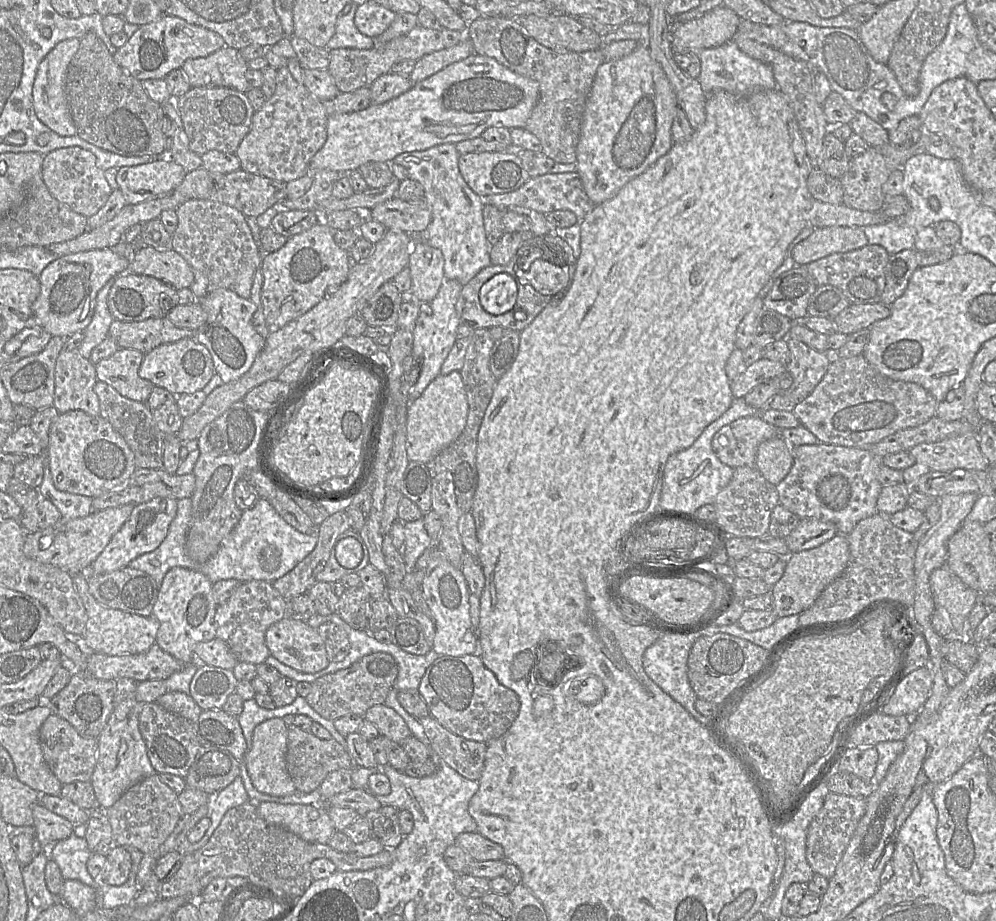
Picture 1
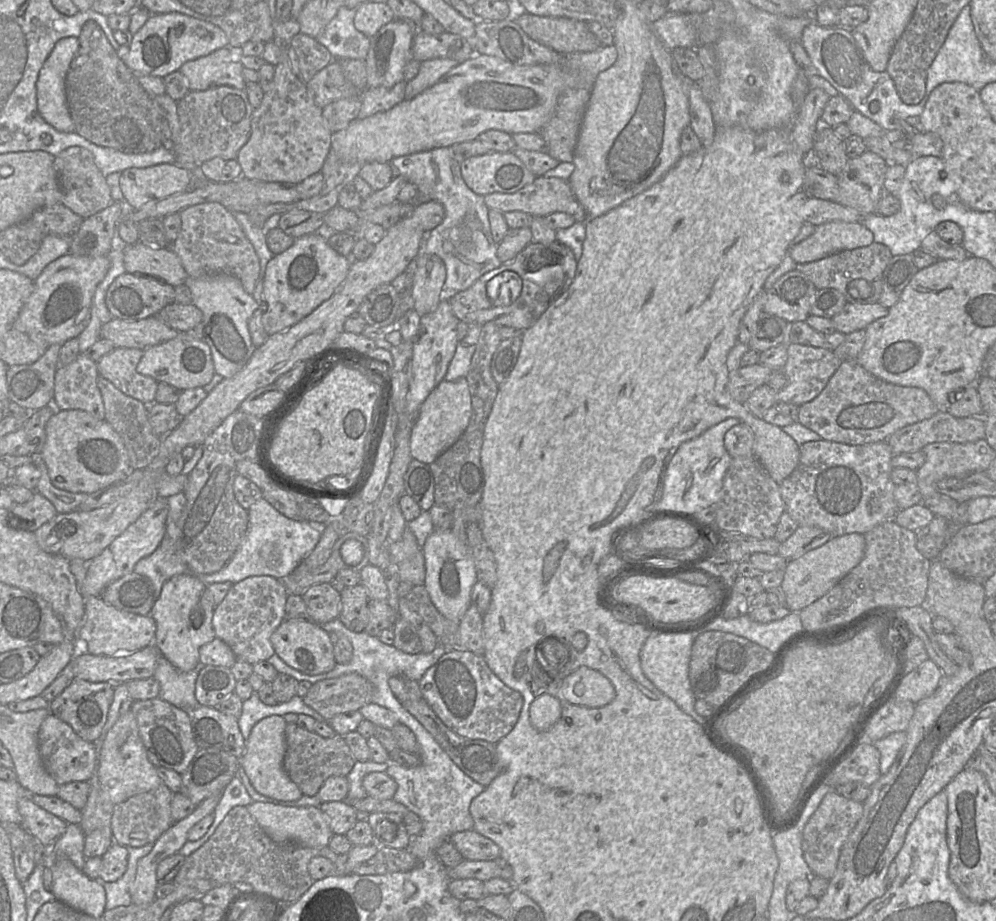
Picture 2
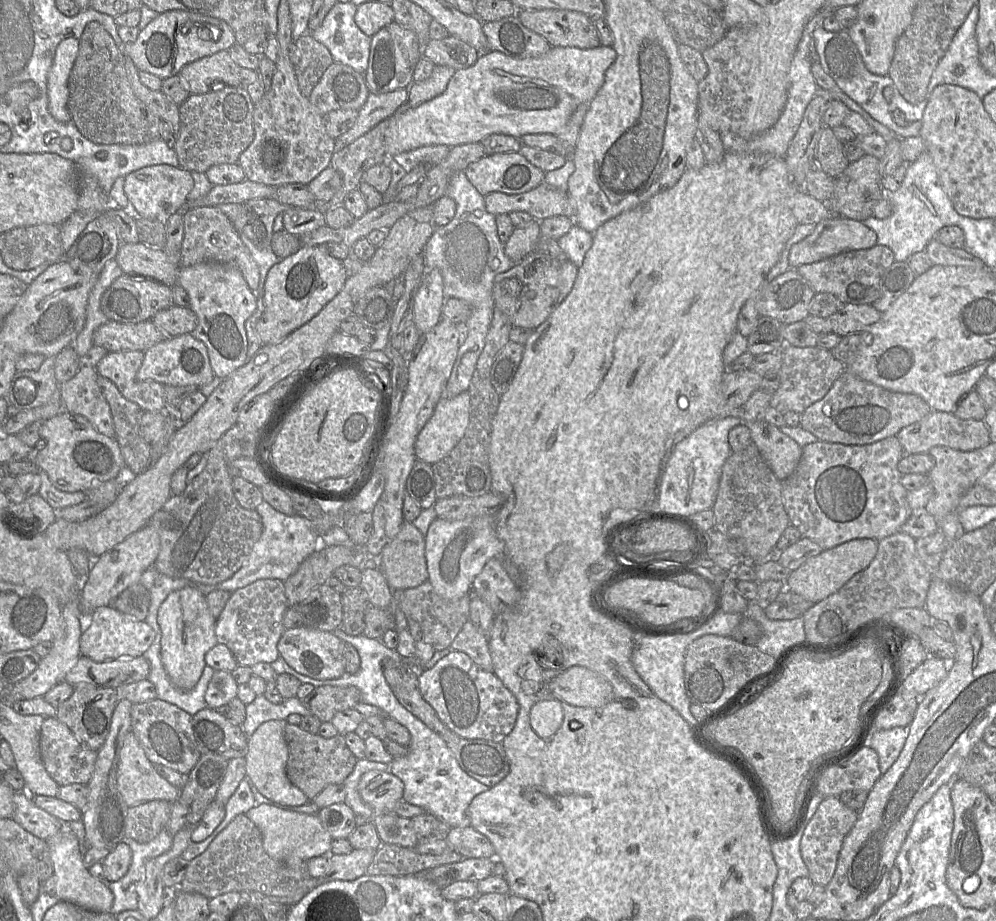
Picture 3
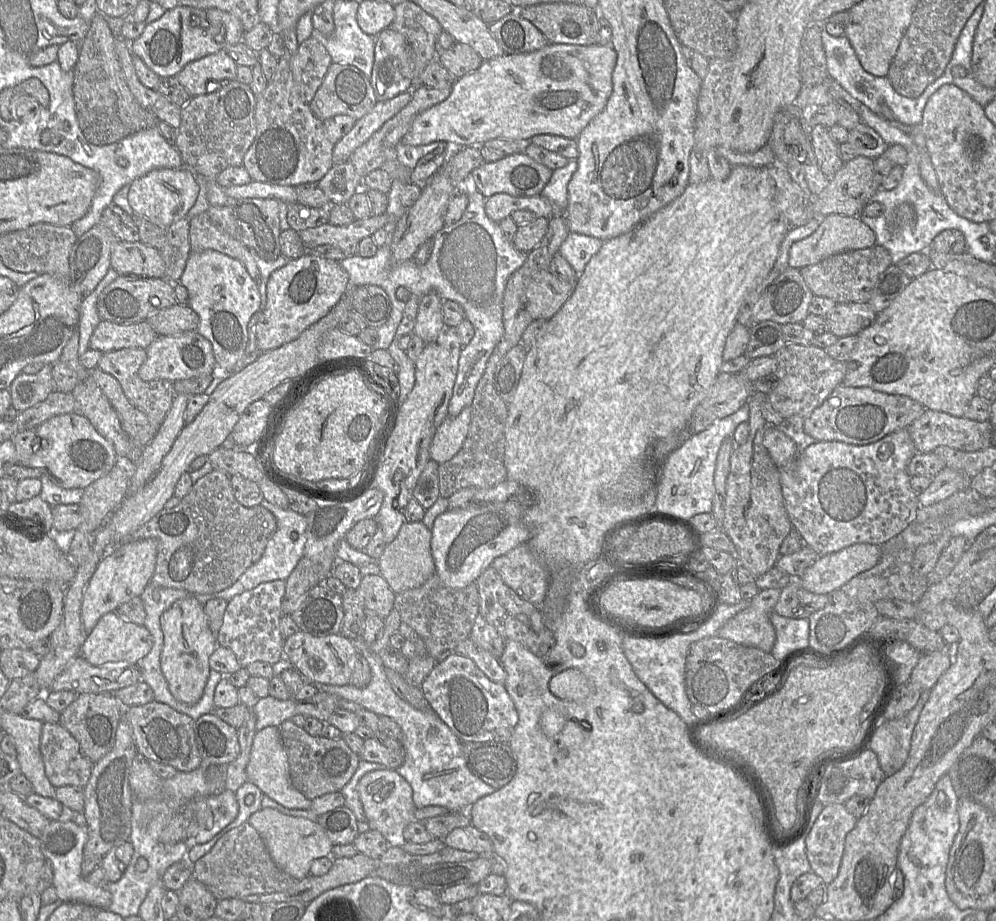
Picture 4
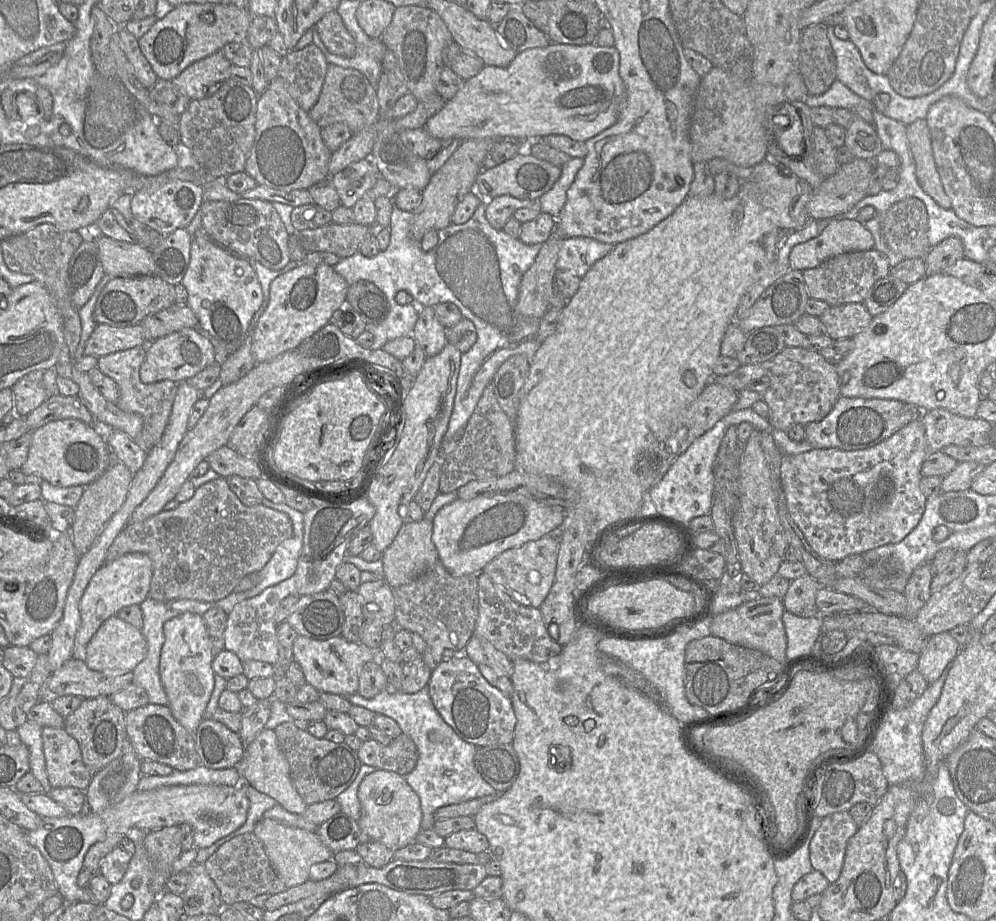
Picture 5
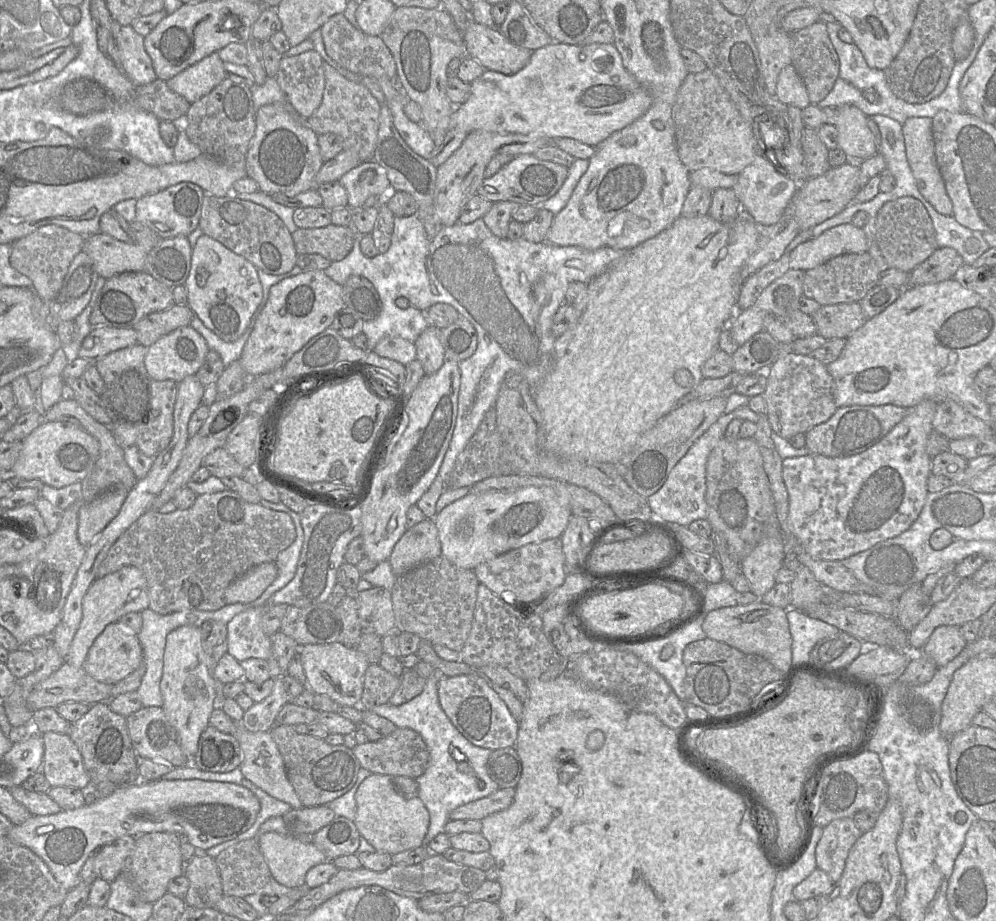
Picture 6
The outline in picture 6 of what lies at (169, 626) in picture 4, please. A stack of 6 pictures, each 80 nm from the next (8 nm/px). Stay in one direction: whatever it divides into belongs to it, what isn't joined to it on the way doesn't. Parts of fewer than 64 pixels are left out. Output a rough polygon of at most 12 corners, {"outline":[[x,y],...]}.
{"outline":[[201,628],[166,637],[162,709],[189,760],[214,710]]}

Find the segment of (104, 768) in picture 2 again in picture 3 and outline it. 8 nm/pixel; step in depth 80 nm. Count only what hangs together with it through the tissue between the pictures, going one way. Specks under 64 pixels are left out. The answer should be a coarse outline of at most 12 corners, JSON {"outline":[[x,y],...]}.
{"outline":[[132,731],[116,758],[128,807],[173,803],[181,789],[155,770]]}

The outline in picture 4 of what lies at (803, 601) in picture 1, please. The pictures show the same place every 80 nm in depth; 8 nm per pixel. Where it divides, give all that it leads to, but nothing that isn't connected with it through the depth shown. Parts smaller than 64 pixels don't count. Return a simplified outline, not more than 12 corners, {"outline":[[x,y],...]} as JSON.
{"outline":[[856,543],[819,556],[799,577],[829,594],[880,560],[880,545]]}

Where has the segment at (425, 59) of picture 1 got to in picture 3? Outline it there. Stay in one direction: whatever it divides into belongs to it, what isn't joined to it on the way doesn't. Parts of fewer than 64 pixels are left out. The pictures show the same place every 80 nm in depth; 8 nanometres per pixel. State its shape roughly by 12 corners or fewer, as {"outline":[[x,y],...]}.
{"outline":[[435,65],[429,78],[413,82],[401,115],[441,95],[455,73]]}

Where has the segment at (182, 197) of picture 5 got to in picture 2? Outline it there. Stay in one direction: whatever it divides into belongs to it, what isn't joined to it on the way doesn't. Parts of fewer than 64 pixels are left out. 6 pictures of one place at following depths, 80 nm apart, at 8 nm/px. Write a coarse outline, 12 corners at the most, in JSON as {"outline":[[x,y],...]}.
{"outline":[[175,163],[127,168],[120,188],[127,209],[191,189]]}

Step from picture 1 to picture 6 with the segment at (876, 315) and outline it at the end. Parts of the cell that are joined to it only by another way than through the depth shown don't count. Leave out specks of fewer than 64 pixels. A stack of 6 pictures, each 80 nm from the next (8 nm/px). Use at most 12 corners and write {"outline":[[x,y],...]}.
{"outline":[[859,302],[810,315],[825,339],[848,338],[868,320]]}

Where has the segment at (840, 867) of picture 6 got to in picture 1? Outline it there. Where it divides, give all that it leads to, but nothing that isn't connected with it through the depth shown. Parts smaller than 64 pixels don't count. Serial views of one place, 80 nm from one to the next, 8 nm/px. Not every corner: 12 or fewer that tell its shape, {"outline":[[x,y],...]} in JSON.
{"outline":[[829,793],[811,821],[806,857],[833,877],[867,802]]}

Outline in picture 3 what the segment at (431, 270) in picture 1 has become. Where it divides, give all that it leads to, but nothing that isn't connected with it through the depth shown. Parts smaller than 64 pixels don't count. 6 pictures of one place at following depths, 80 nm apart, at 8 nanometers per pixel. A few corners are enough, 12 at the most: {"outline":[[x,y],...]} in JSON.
{"outline":[[433,269],[415,296],[413,322],[421,334],[441,320],[442,275]]}

